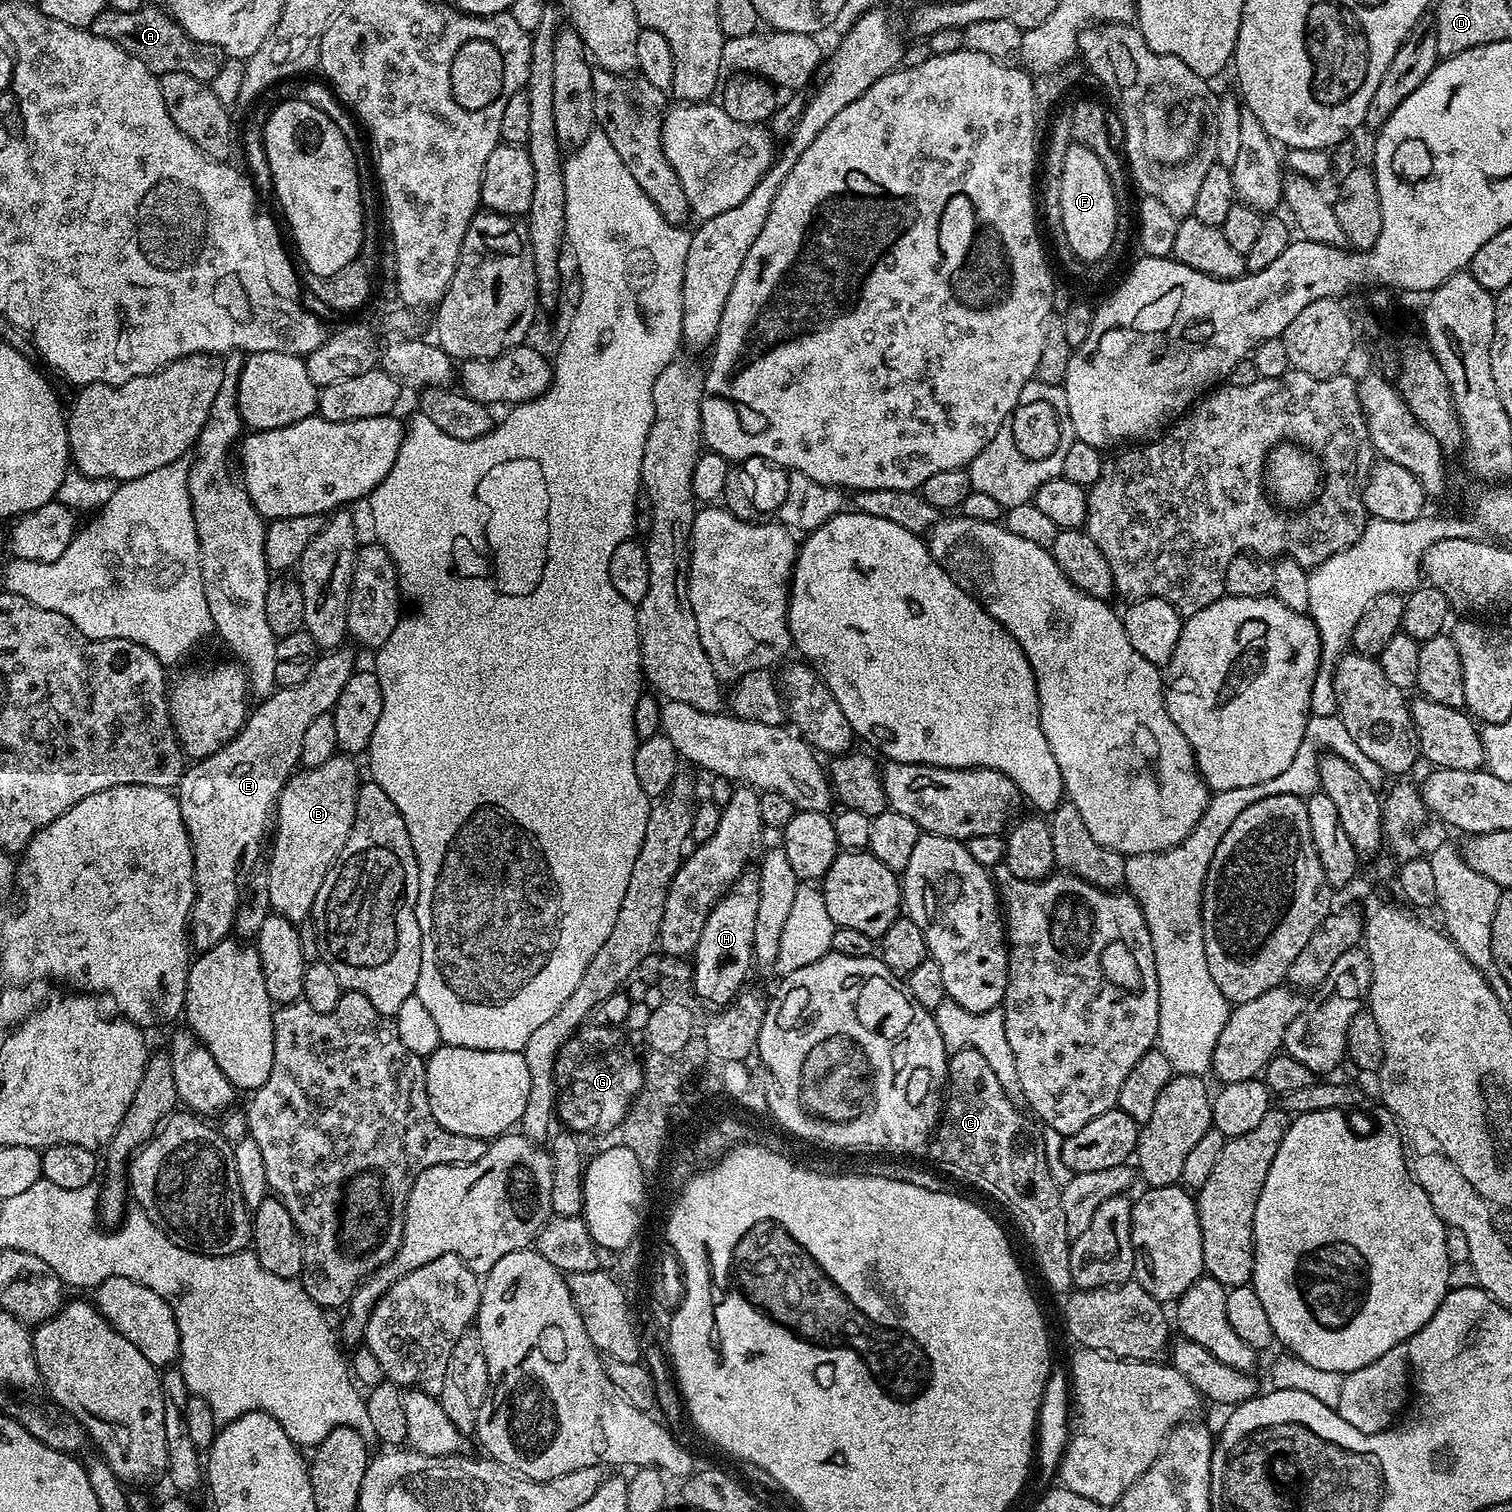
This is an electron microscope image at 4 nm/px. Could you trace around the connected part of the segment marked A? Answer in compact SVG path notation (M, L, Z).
M108 6L102 14L98 14L98 18L94 18L90 31L98 38L114 42L157 74L185 72L199 80L212 82L220 72L221 53L209 44L199 44L188 37L182 26L178 26L178 22L164 10L159 12L156 8L136 8L133 12L119 12L118 9Z

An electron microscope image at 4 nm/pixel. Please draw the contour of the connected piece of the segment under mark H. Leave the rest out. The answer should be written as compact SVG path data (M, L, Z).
M746 870L731 884L724 897L715 904L706 918L706 926L702 926L702 934L698 938L698 946L694 953L696 965L692 968L692 984L696 992L708 1004L716 1006L731 1005L741 995L744 979L748 971L754 968L752 947L754 946L754 922L758 915L758 886L759 875L755 871Z

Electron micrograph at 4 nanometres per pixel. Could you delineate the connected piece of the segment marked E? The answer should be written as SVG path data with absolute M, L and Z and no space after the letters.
M341 646L325 651L323 654L317 655L314 670L310 670L310 675L306 678L306 682L298 682L298 686L290 686L289 688L277 687L271 696L265 696L259 701L260 704L251 709L247 720L244 721L244 727L240 729L240 733L232 739L228 744L222 745L214 754L210 754L206 758L195 761L191 766L185 767L184 776L180 779L178 785L178 799L180 801L180 809L182 810L182 822L186 826L186 834L192 843L192 853L194 854L194 878L196 879L196 897L194 898L194 906L192 907L192 919L188 922L188 938L191 947L197 953L210 950L214 946L218 946L218 942L229 939L230 933L233 931L237 912L242 908L242 898L240 902L240 863L244 860L244 855L251 848L256 848L260 844L260 839L264 835L269 835L270 821L274 816L276 800L280 797L280 791L284 788L284 783L291 778L292 773L297 771L300 764L300 755L302 754L302 738L306 734L306 729L310 727L310 722L314 722L314 718L318 718L323 712L331 712L338 702L338 694L342 694L342 686L346 686L346 682L350 682L353 672L357 671L356 656L348 649L348 646Z

